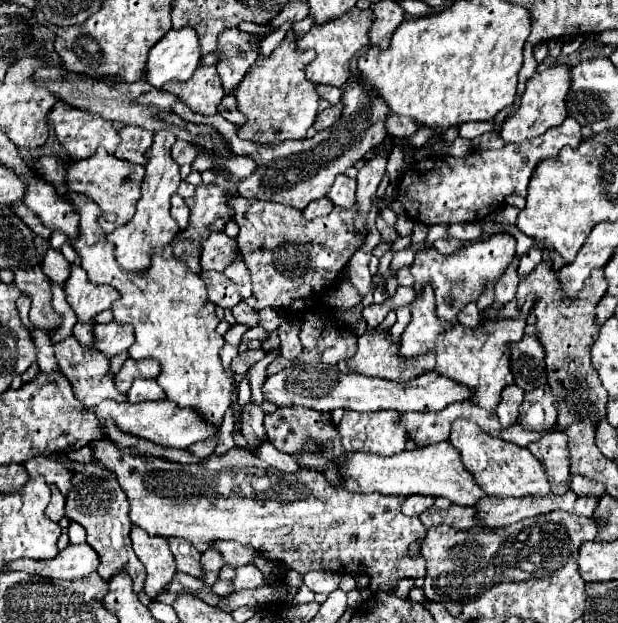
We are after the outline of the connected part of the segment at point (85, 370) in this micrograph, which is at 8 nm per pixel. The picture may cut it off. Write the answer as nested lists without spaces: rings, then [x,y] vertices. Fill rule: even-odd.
[[[73,334],[67,336],[67,338],[63,338],[63,340],[59,340],[59,342],[55,342],[53,344],[53,350],[55,350],[55,356],[57,356],[59,370],[67,376],[67,380],[73,386],[73,392],[75,392],[77,400],[85,408],[93,408],[99,402],[103,402],[105,398],[111,398],[111,400],[127,400],[127,394],[117,392],[117,388],[113,384],[113,376],[107,374],[107,370],[109,370],[109,358],[105,354],[97,352],[95,348],[85,348]]]

